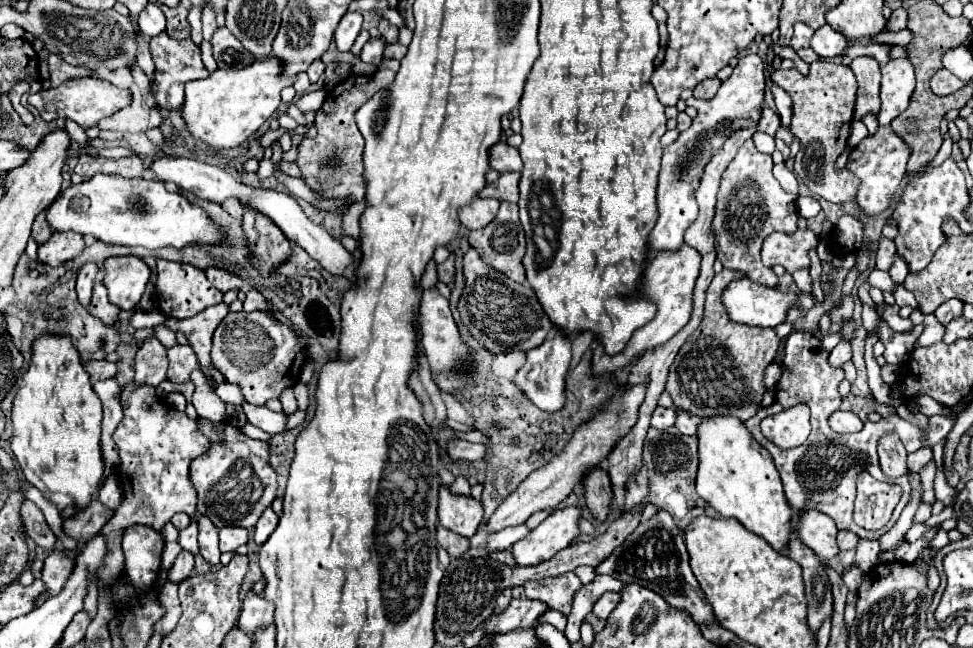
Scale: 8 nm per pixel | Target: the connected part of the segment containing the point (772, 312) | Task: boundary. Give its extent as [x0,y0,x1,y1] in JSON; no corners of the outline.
[723,278,799,328]

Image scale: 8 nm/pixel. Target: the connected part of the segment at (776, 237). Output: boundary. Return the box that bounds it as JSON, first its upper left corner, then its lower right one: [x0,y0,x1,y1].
[761,228,819,274]

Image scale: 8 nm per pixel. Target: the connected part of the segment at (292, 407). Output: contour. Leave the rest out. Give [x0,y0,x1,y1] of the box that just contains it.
[281,388,297,414]

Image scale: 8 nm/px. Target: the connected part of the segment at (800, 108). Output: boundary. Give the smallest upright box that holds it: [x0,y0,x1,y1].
[771,62,859,204]

